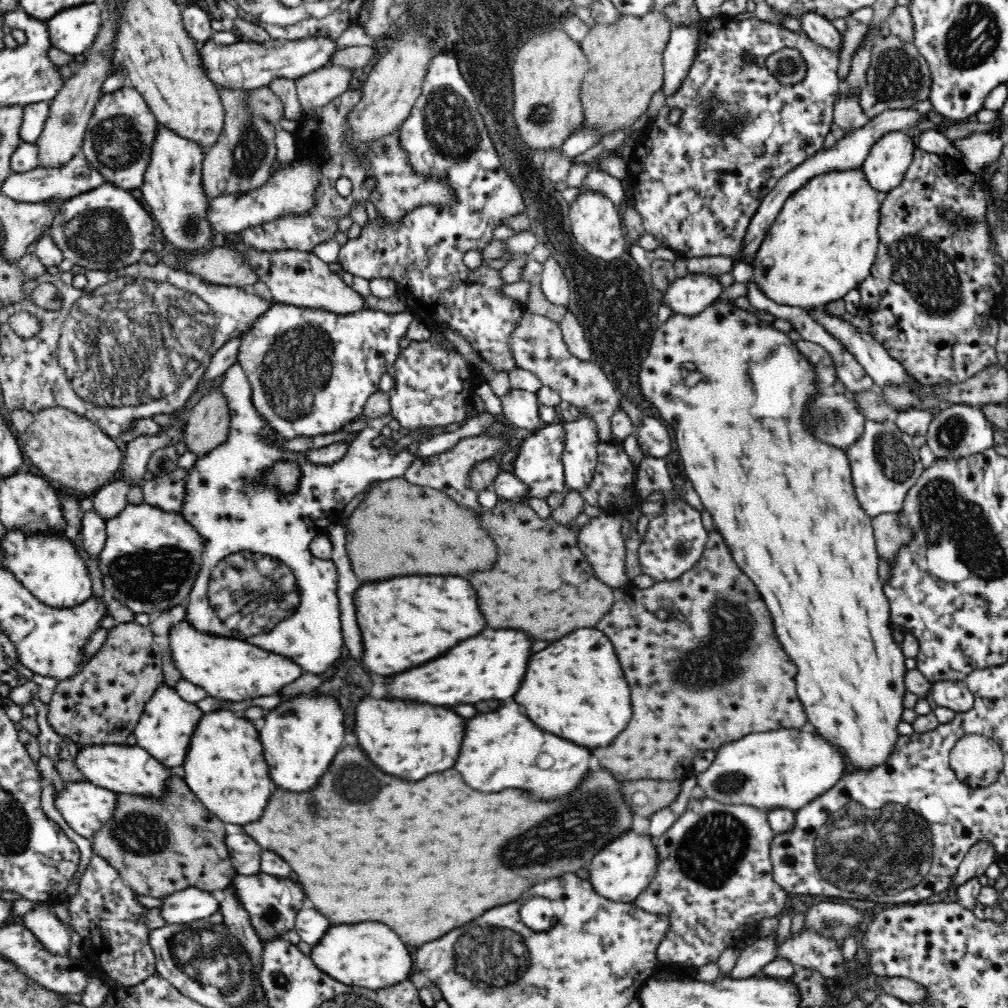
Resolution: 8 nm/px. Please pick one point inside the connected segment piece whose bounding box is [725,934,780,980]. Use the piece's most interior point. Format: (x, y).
(752, 959)

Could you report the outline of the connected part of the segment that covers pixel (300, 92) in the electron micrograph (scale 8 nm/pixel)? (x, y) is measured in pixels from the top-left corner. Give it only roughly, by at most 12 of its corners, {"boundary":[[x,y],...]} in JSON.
{"boundary":[[329,64],[295,80],[305,112],[348,90],[352,70]]}

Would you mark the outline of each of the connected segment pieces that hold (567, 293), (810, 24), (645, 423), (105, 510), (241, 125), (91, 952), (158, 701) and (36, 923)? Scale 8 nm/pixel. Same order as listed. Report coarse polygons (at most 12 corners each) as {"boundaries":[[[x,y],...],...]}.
{"boundaries":[[[551,255],[542,266],[540,288],[546,300],[566,307],[571,287]],[[806,12],[804,33],[828,50],[842,50],[843,35],[827,18]],[[643,417],[632,434],[646,456],[674,450],[669,427]],[[119,475],[91,496],[97,516],[118,516],[131,484]],[[220,88],[223,131],[206,149],[208,198],[260,188],[277,155],[274,126]],[[93,854],[68,903],[84,959],[136,986],[157,974],[146,907]],[[162,682],[134,732],[164,766],[182,766],[203,714]],[[51,902],[22,915],[50,955],[68,955],[71,937]]]}

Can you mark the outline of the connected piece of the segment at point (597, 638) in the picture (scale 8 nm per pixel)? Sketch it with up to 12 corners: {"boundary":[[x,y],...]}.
{"boundary":[[578,628],[532,654],[514,700],[584,748],[633,715],[612,641]]}

